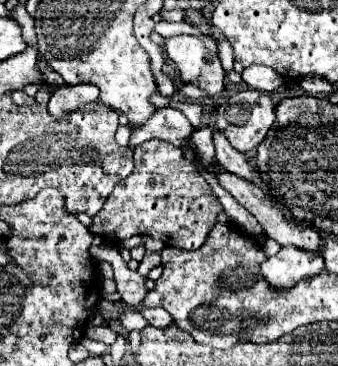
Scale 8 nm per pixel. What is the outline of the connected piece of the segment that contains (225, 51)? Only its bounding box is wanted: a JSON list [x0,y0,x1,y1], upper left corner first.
[218,35,234,71]

